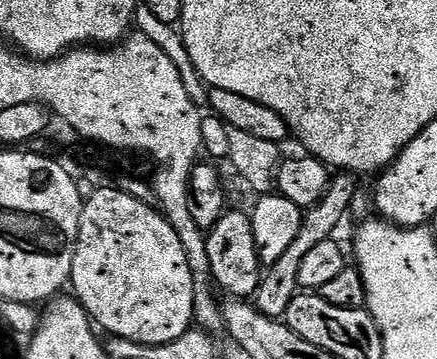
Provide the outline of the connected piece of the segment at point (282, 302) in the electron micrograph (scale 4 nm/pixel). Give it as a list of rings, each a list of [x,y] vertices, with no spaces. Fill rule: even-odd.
[[[335,175],[331,179],[324,198],[320,198],[320,202],[316,202],[316,206],[305,209],[300,234],[296,234],[292,246],[288,246],[286,253],[281,258],[276,258],[276,262],[263,271],[260,286],[252,297],[252,303],[258,311],[263,312],[266,316],[285,317],[292,298],[299,295],[300,292],[298,283],[300,282],[300,266],[304,263],[304,257],[316,246],[320,246],[320,242],[329,240],[335,235],[334,231],[341,226],[342,220],[347,219],[352,196],[359,190],[359,181],[353,175]]]

